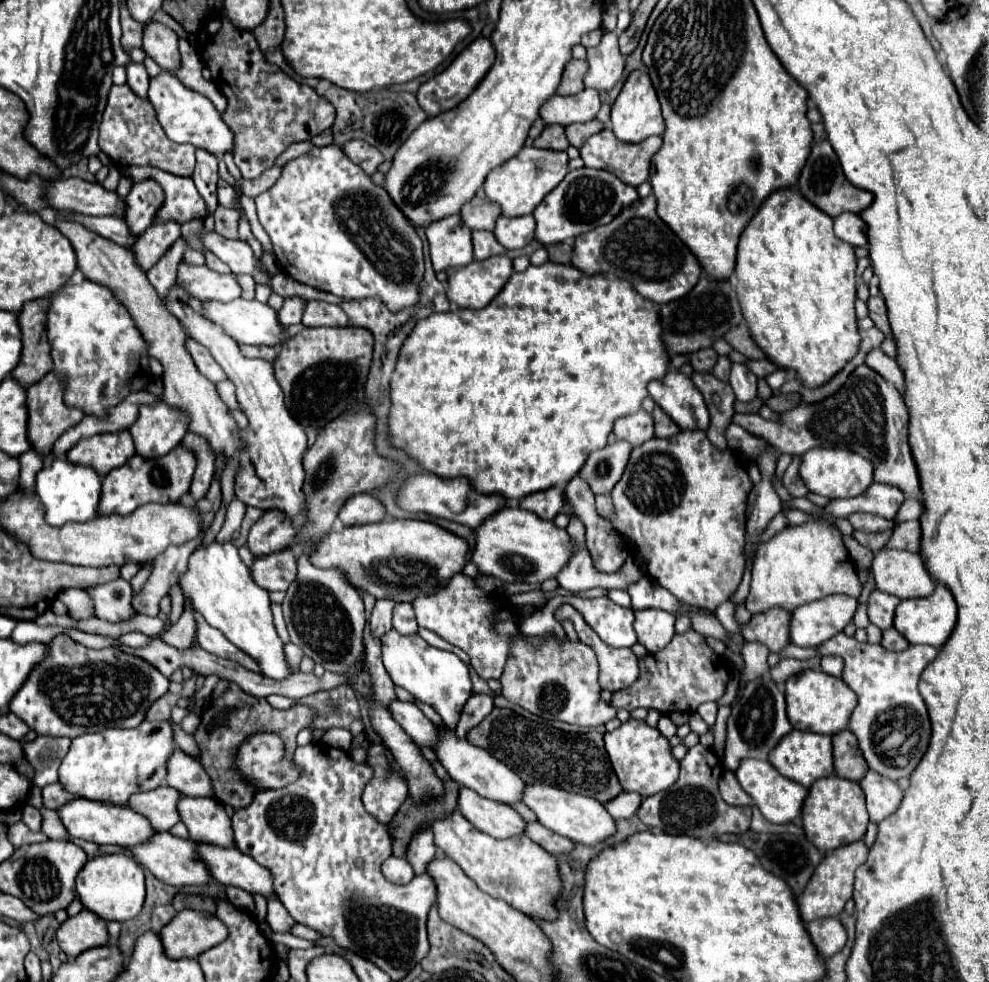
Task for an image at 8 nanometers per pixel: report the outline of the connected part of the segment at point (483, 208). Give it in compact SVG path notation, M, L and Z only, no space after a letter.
M473 197L471 201L467 201L467 205L463 205L463 209L459 211L459 217L471 229L491 231L499 217L499 205L495 205L489 199Z

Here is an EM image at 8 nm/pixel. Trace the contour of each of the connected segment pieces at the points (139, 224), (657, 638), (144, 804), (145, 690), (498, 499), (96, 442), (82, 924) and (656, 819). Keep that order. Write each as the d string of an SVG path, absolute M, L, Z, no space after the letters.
M139 181L125 197L125 203L125 221L131 223L131 233L141 235L153 223L155 213L163 205L163 187L157 181Z
M637 609L635 611L635 631L637 631L637 639L641 645L647 647L649 653L657 653L659 649L667 647L669 641L673 639L675 635L675 629L673 629L673 623L675 623L675 617L663 609Z
M165 785L153 791L131 795L129 807L145 815L155 827L155 831L169 831L175 823L181 821L179 811L177 811L179 799L181 799L179 791Z
M67 635L55 637L49 647L51 655L47 657L47 661L33 669L31 677L25 681L23 689L19 689L9 705L9 709L19 719L23 719L37 735L75 739L77 735L95 733L111 727L137 727L145 719L147 709L169 691L169 679L159 673L159 669L155 669L141 657L125 653L121 649L87 649Z
M421 473L421 475L409 477L405 481L405 485L399 489L397 501L405 511L423 511L423 513L429 513L435 517L443 517L443 519L451 519L451 521L469 525L473 529L477 525L483 525L483 521L487 517L493 517L507 503L507 499L503 499L501 495L479 493L467 477L443 479L443 477L435 477L433 473Z
M103 433L101 437L79 441L65 457L75 465L95 469L97 475L105 477L109 471L125 465L133 455L135 447L129 433Z
M81 909L81 913L69 917L57 929L57 941L69 957L77 957L85 949L105 945L107 939L107 921L89 909Z
M703 745L691 747L685 759L681 759L679 779L665 791L665 795L645 797L637 813L639 819L653 831L667 835L689 835L697 839L715 839L723 833L745 833L751 823L751 807L731 807L721 799L717 789L721 773L723 763L711 749Z

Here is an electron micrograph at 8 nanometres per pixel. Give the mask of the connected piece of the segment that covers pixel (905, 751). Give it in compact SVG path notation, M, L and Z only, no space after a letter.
M839 633L835 639L823 643L823 655L839 655L845 661L843 681L859 697L849 719L849 729L855 733L869 769L891 781L909 777L931 739L927 707L917 691L917 683L923 669L937 657L937 649L927 645L909 645L909 649L893 653L881 645L859 643L855 637Z

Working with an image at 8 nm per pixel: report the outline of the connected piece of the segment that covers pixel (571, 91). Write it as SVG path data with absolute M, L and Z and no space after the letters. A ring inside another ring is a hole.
M571 59L567 65L565 65L565 73L563 73L563 81L559 85L559 95L575 95L579 91L585 89L583 85L583 77L587 73L589 65L587 61L579 61L579 59Z

